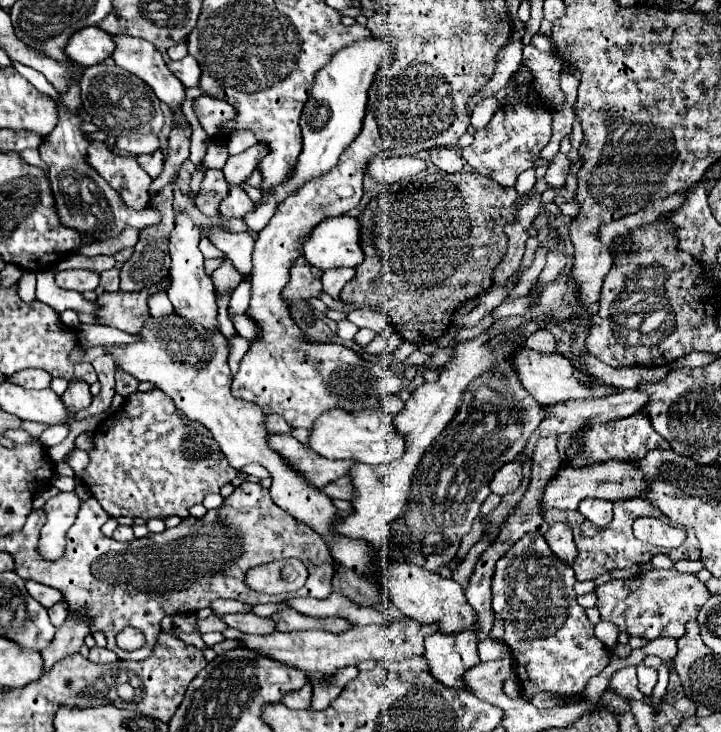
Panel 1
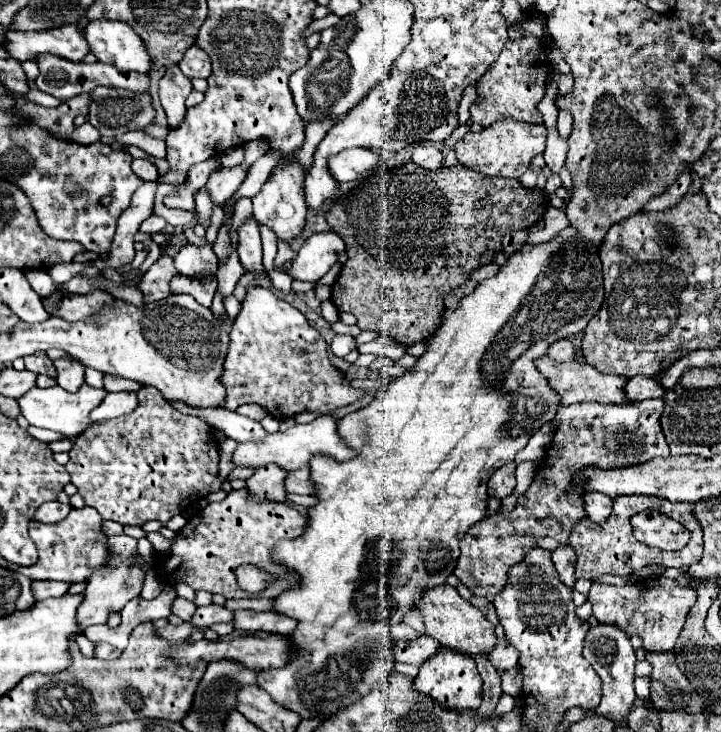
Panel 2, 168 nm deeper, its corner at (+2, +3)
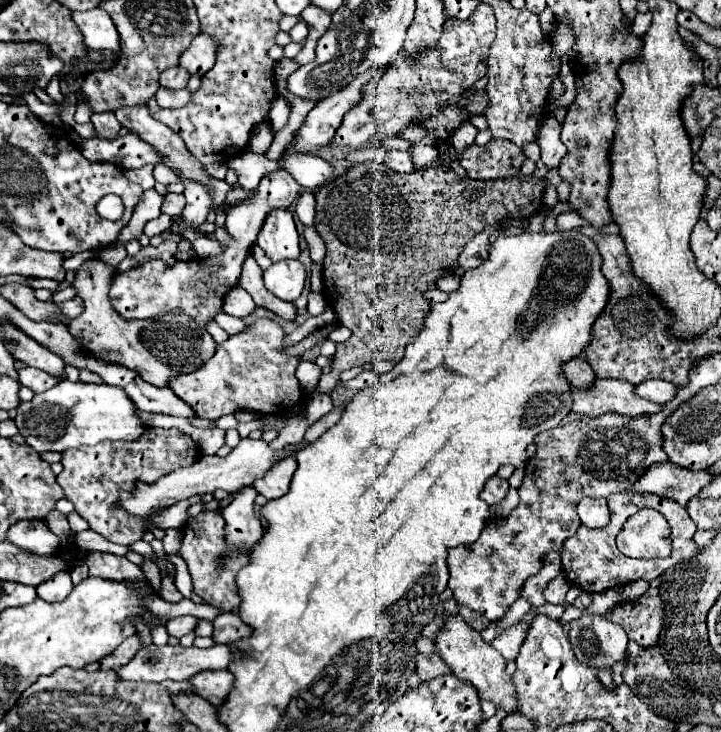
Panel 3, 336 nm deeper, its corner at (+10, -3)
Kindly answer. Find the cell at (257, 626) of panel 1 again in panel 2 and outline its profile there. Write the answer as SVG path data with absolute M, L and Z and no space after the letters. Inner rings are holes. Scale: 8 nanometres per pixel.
M207 605L207 607L197 607L195 615L189 619L189 623L193 627L209 627L213 623L231 623L233 621L233 613L225 607L219 605Z

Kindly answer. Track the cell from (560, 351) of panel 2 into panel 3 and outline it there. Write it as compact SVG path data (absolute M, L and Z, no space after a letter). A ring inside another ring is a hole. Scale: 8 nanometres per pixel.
M573 357L573 359L569 359L569 363L565 363L565 367L561 367L561 369L563 369L565 377L569 379L569 383L571 383L573 387L583 387L583 389L585 389L585 387L589 387L589 385L593 383L593 379L595 379L589 363L587 363L583 357Z

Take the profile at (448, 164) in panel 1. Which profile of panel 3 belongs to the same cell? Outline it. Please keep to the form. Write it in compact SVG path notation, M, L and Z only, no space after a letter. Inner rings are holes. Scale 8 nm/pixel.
M389 151L383 163L387 167L399 171L399 173L413 173L415 171L413 161L411 161L411 155L409 153L403 153L403 151Z

